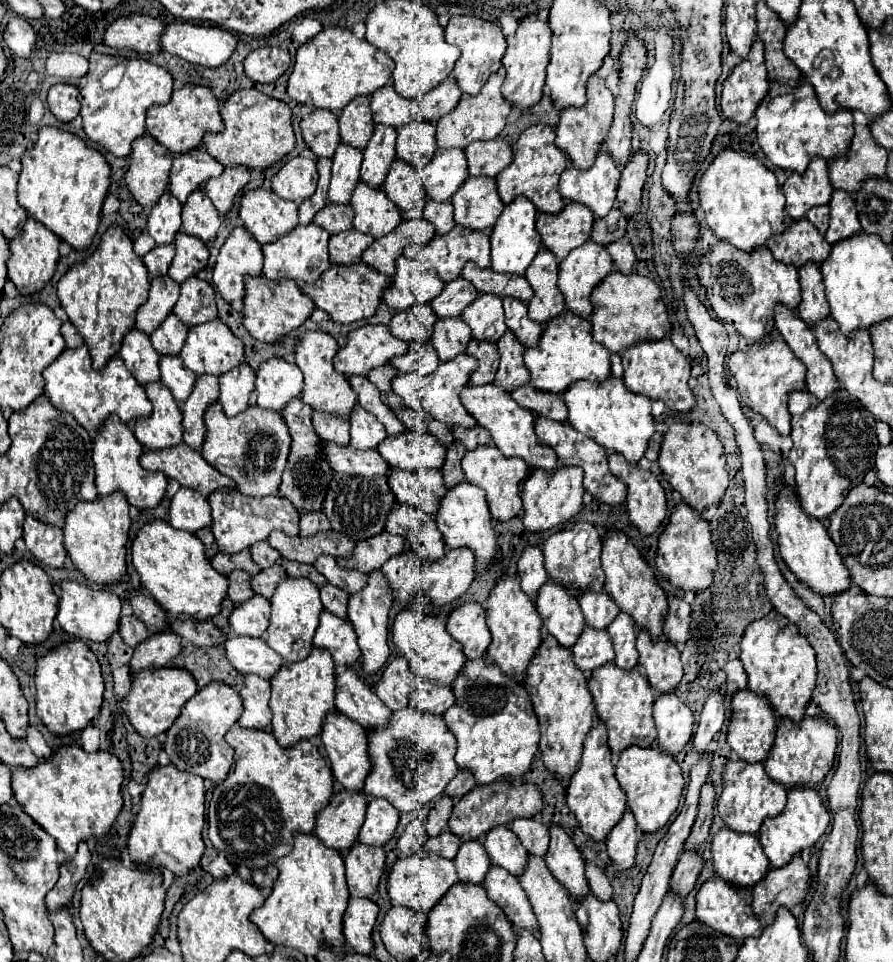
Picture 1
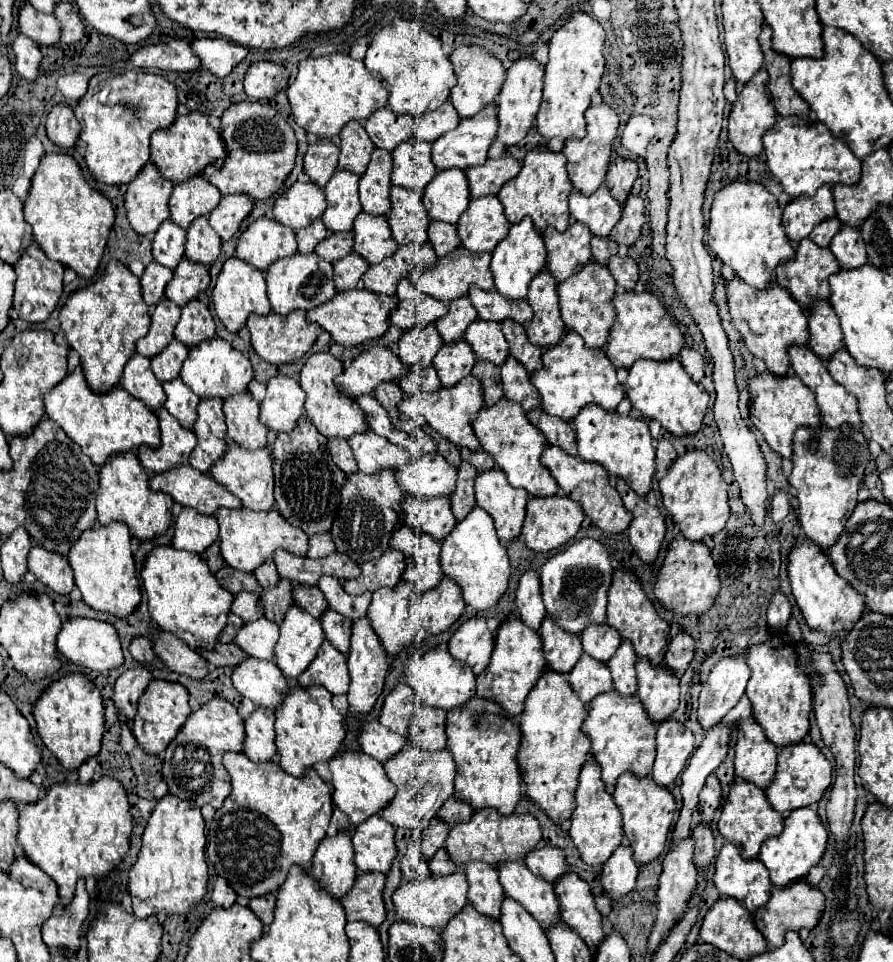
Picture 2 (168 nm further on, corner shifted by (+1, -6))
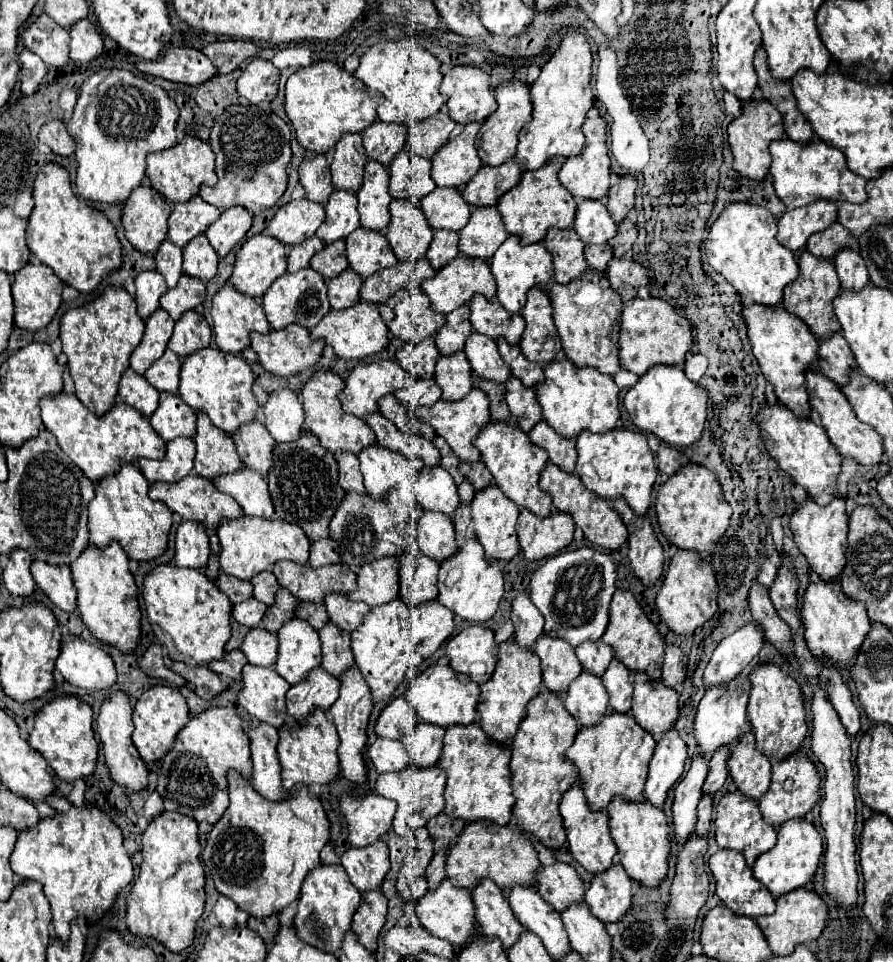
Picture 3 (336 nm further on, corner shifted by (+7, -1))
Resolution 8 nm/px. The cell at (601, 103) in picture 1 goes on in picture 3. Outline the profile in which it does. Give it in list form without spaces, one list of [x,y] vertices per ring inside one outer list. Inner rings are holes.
[[[588,118],[582,126],[586,142],[578,156],[568,158],[558,174],[560,184],[574,196],[574,198],[590,198],[600,200],[610,190],[610,158],[606,146],[606,120],[604,118]]]

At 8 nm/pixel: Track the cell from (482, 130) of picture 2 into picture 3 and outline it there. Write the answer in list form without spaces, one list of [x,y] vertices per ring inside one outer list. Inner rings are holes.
[[[478,122],[466,124],[464,132],[442,146],[432,158],[432,180],[440,188],[460,188],[464,186],[482,166],[478,150],[474,146],[476,134],[480,130]]]

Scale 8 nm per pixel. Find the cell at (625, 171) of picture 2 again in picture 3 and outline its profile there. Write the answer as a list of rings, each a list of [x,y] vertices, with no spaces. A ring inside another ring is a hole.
[[[622,176],[616,186],[610,188],[606,208],[616,224],[620,224],[626,214],[634,208],[634,192],[636,192],[636,180],[632,176]]]

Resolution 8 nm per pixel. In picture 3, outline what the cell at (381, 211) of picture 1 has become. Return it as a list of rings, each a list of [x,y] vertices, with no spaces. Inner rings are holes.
[[[364,228],[354,230],[346,238],[346,254],[350,268],[362,278],[368,278],[378,270],[390,268],[398,262],[384,234]]]

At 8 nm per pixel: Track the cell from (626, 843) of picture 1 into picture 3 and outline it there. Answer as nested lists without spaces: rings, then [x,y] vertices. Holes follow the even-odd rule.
[[[620,864],[592,878],[586,904],[600,922],[620,922],[632,904],[632,882]]]

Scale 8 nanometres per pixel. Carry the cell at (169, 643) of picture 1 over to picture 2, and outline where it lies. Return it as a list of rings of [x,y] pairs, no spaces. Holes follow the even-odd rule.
[[[144,665],[132,667],[116,679],[116,683],[114,683],[114,703],[120,709],[120,713],[126,717],[126,721],[134,719],[136,703],[138,703],[140,695],[144,693],[146,685],[150,683],[150,679],[152,679],[152,673]]]

